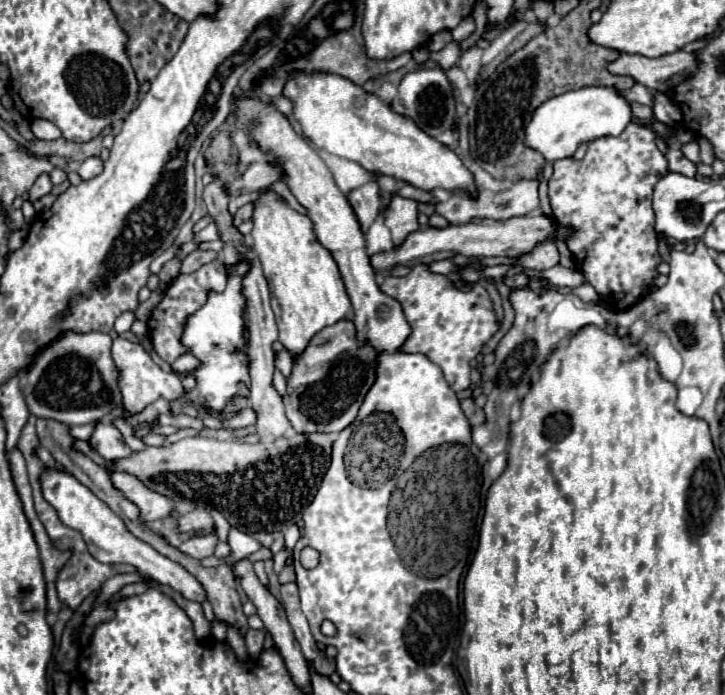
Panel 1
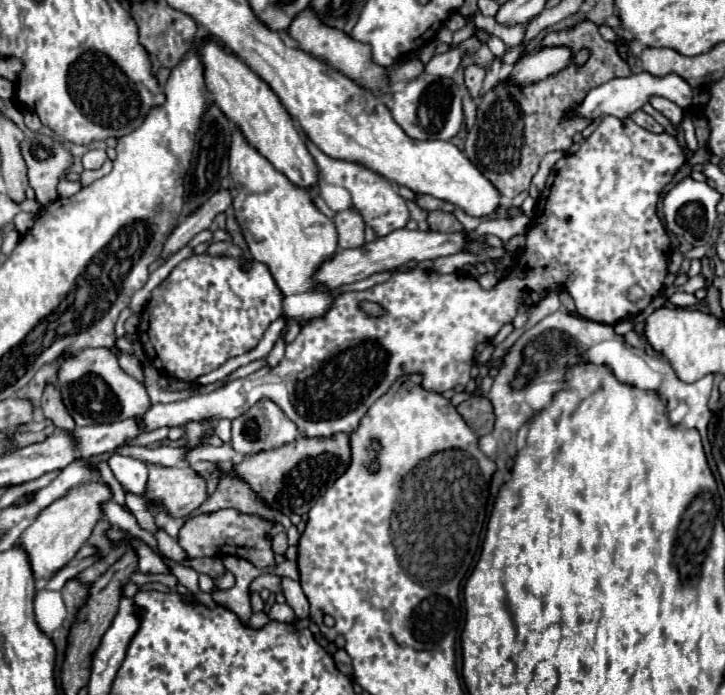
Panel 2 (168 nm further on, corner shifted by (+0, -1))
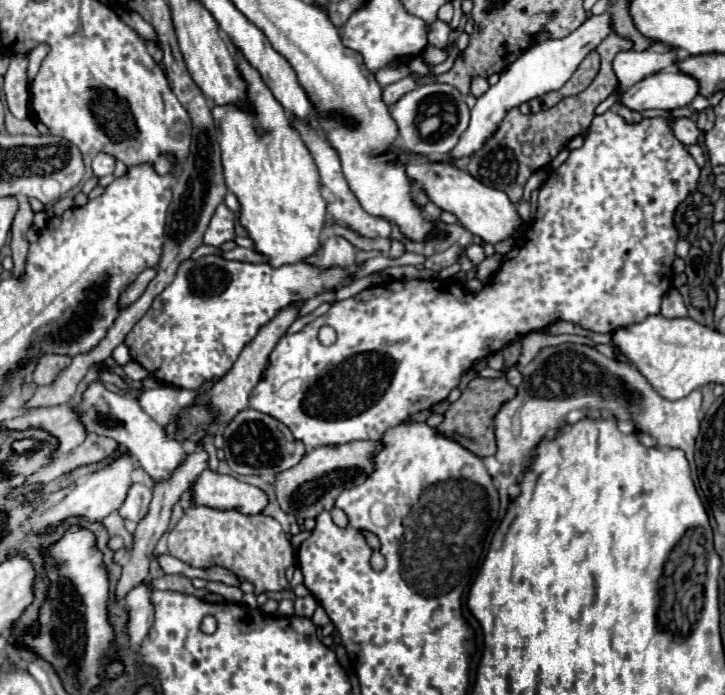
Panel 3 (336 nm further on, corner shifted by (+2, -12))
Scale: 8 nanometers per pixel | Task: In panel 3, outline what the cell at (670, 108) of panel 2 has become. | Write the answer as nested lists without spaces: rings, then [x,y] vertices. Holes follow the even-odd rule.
[[[671,118],[671,128],[677,140],[681,140],[683,144],[695,144],[699,138],[699,130],[695,126],[693,120],[689,118]]]

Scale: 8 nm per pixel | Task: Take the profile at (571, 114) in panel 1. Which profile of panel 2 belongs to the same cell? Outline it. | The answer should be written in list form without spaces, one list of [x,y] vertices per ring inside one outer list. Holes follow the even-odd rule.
[[[643,71],[643,73],[633,73],[629,77],[621,77],[621,79],[611,79],[595,89],[591,89],[585,97],[585,101],[571,111],[571,115],[583,115],[587,119],[597,119],[601,115],[615,115],[619,119],[625,119],[629,117],[633,111],[641,109],[651,97],[665,97],[673,103],[677,103],[679,107],[687,109],[691,105],[691,97],[693,97],[693,89],[691,85],[683,79],[683,77],[677,77],[675,73],[669,73],[665,77],[653,77],[651,73]]]

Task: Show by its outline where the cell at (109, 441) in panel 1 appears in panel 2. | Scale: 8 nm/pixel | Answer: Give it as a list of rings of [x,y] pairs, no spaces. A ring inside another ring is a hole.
[[[113,455],[109,459],[109,467],[125,493],[135,493],[135,495],[145,493],[147,475],[149,475],[145,463],[135,461],[131,457],[123,457],[123,455]]]

